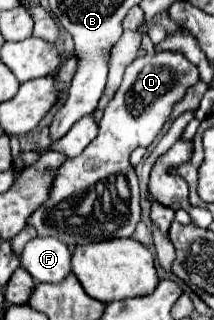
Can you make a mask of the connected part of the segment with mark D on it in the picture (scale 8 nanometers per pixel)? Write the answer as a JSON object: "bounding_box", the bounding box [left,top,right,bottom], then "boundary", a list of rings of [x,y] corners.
{"bounding_box":[28,53,198,247],"boundary":[[[152,53],[152,55],[136,57],[126,67],[120,89],[116,91],[116,95],[104,109],[98,137],[84,149],[82,155],[78,155],[72,161],[70,159],[64,161],[64,165],[56,171],[56,179],[54,179],[52,195],[50,195],[48,203],[44,203],[44,207],[40,207],[38,211],[32,213],[28,223],[36,227],[38,235],[56,237],[62,243],[66,243],[68,247],[88,245],[88,243],[96,243],[96,241],[110,241],[110,239],[118,239],[118,237],[132,237],[136,223],[140,221],[140,203],[138,203],[140,187],[138,187],[134,167],[130,165],[130,153],[138,145],[146,145],[156,139],[156,135],[160,133],[160,129],[164,127],[164,123],[170,115],[172,103],[176,103],[176,99],[180,99],[180,95],[196,81],[198,81],[198,69],[196,69],[196,65],[188,63],[188,59],[184,59],[184,55]]]}

